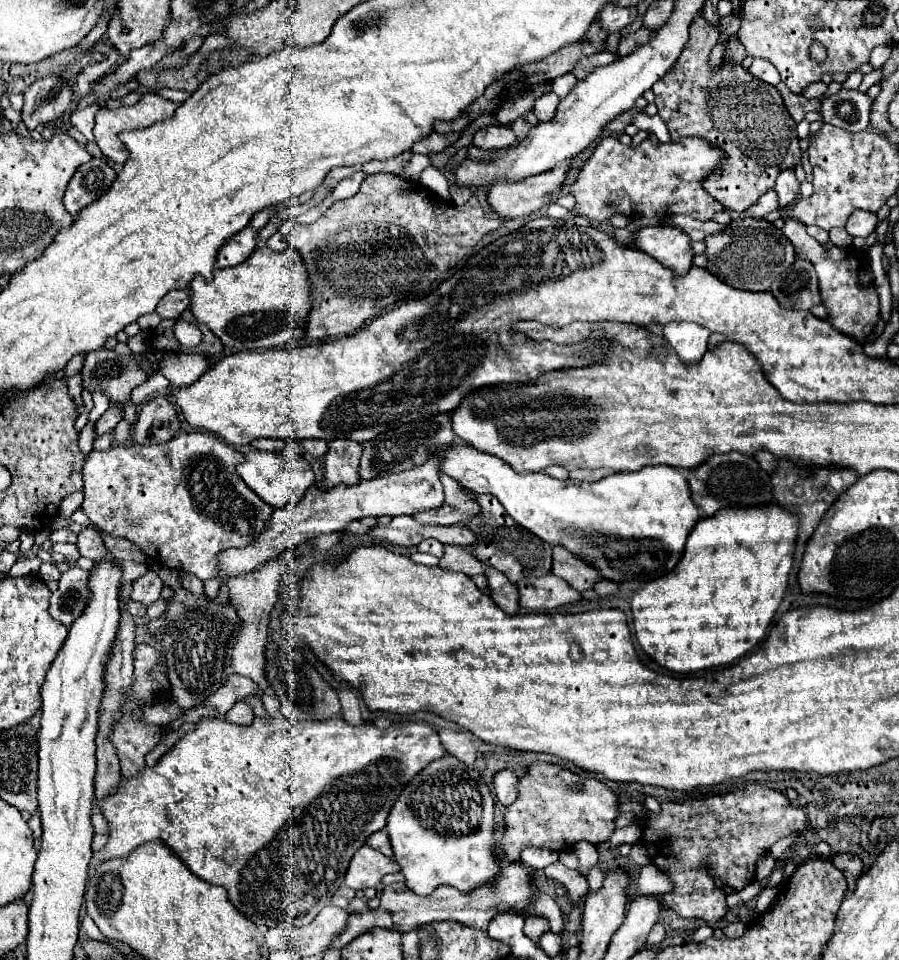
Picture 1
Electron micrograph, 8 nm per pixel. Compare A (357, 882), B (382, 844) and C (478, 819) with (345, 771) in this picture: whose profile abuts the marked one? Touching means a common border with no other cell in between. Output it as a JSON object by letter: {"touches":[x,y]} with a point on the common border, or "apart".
{"A":{"touches":[350,860]},"B":{"touches":[372,834]},"C":{"touches":[407,783]}}

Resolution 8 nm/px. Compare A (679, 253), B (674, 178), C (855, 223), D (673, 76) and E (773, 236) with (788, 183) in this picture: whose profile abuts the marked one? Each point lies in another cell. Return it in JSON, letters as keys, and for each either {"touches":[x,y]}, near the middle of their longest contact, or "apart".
{"A":"apart","B":"apart","C":"apart","D":{"touches":[778,174]},"E":"apart"}

